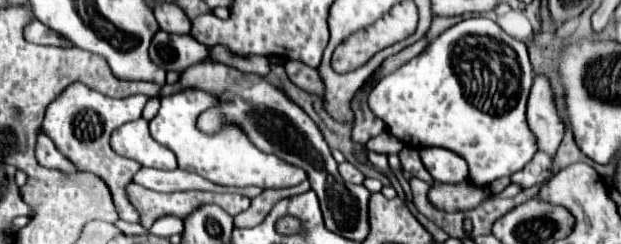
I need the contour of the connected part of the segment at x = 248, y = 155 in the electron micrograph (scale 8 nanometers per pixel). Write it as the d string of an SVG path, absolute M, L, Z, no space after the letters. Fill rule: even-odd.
M182 89L174 95L162 97L162 107L158 115L150 121L150 133L152 137L170 147L178 157L178 167L186 171L194 171L212 183L218 185L232 185L232 187L248 187L256 185L262 189L280 189L280 187L294 187L306 179L306 171L300 167L294 167L276 155L268 155L264 151L258 151L254 143L246 137L246 133L234 125L228 123L214 135L206 135L204 131L198 131L198 117L202 111L218 105L218 95L212 95L204 89Z

